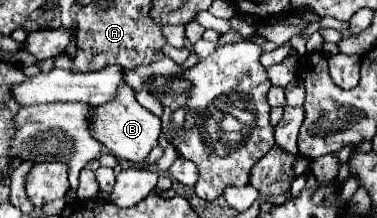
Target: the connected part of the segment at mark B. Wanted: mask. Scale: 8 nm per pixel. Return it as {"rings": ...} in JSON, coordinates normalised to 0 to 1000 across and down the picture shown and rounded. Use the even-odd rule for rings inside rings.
{"rings":[[[318,390],[302,454],[244,491],[233,518],[233,564],[244,619],[313,729],[345,739],[345,748],[382,748],[382,720],[403,693],[403,674],[419,665],[424,619],[424,537],[403,528],[393,500],[382,500],[361,445],[355,417],[340,390]]]}

